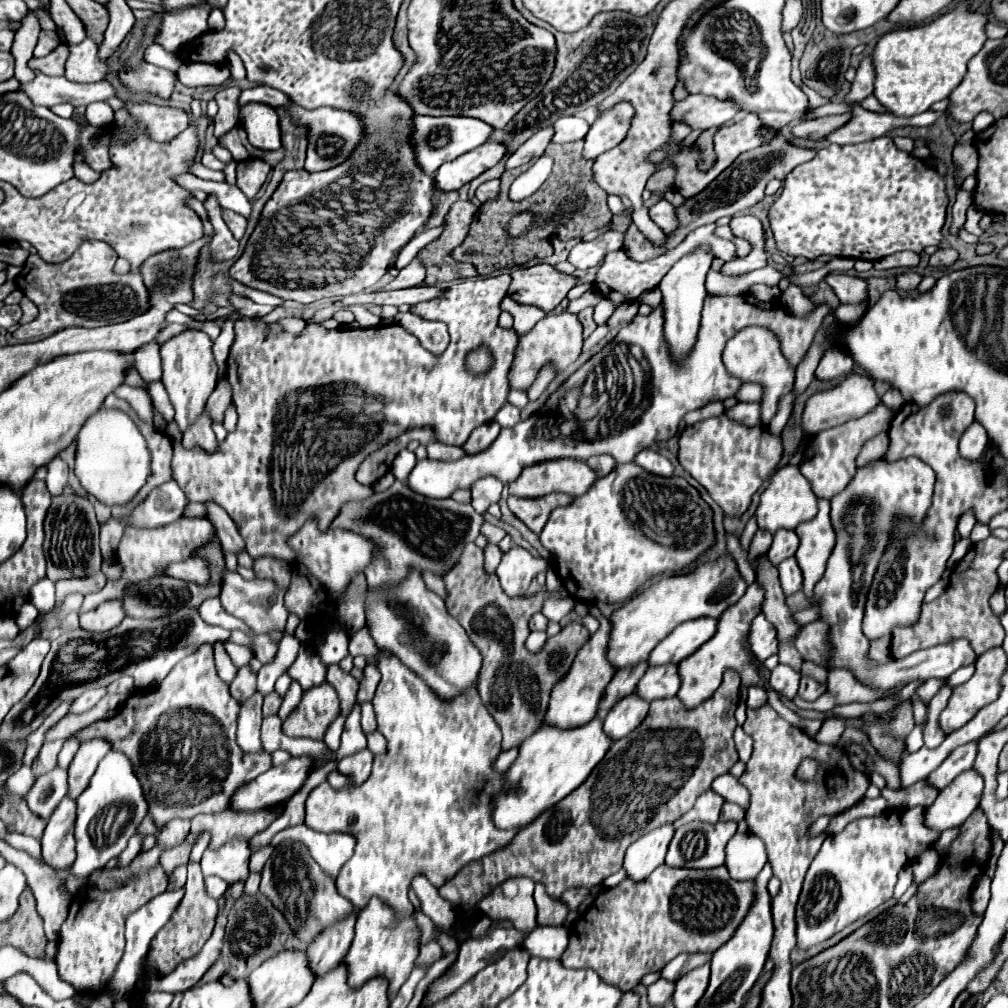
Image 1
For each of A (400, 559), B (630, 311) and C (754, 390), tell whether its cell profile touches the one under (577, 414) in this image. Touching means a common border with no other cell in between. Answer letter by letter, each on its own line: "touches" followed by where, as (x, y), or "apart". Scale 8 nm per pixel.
A: touches (424, 495)
B: touches (630, 321)
C: touches (736, 389)

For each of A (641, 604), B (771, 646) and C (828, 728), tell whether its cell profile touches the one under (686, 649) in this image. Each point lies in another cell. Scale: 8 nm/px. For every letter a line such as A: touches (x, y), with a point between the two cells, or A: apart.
A: touches (678, 626)
B: apart
C: apart

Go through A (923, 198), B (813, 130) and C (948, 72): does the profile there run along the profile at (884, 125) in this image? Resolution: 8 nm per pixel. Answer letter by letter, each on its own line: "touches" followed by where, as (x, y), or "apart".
A: touches (856, 143)
B: touches (841, 126)
C: touches (906, 117)

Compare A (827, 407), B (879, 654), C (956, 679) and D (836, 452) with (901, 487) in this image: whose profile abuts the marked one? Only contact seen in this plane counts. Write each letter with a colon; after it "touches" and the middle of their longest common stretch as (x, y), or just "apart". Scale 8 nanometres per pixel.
A: apart
B: touches (873, 660)
C: touches (959, 668)
D: touches (846, 487)

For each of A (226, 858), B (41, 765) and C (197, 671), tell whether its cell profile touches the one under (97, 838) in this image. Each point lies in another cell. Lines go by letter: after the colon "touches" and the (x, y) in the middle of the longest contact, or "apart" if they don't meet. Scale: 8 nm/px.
A: apart
B: apart
C: touches (136, 776)

